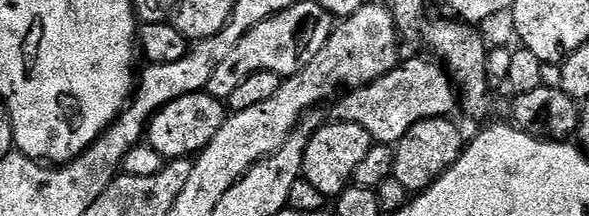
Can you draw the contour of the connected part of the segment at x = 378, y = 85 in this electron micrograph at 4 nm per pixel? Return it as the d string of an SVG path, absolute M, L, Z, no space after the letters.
M425 58L399 62L384 77L347 90L333 104L335 107L331 109L329 118L336 123L351 123L360 125L360 129L368 129L374 143L396 145L412 125L425 119L453 116L454 107L456 111L455 84L433 58Z

